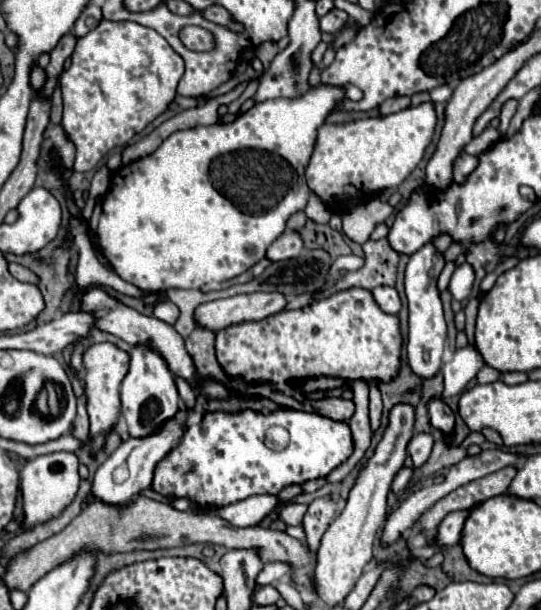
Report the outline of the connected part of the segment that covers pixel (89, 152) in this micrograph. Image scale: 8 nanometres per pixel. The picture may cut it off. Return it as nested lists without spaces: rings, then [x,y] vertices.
[[[101,20],[97,28],[77,40],[71,56],[71,66],[61,74],[63,92],[63,120],[61,126],[67,138],[75,144],[75,170],[89,172],[115,146],[125,146],[135,134],[143,132],[167,106],[175,100],[177,84],[185,72],[183,58],[169,46],[169,42],[153,28],[137,22]]]

